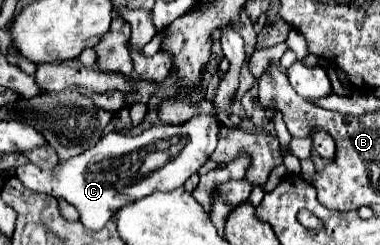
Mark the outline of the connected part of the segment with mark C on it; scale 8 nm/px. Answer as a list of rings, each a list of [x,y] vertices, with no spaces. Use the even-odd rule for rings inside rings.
[[[223,27],[223,39],[221,47],[229,61],[229,71],[219,83],[219,91],[213,99],[213,109],[207,115],[193,117],[185,125],[153,125],[147,131],[143,131],[137,137],[127,137],[119,133],[107,133],[103,139],[87,149],[85,153],[71,157],[63,165],[57,165],[51,171],[43,171],[35,167],[33,163],[17,167],[17,177],[29,187],[31,191],[41,191],[51,197],[63,197],[69,203],[73,203],[79,209],[81,223],[87,229],[103,229],[105,223],[113,215],[113,207],[117,203],[129,203],[129,199],[141,199],[149,195],[149,191],[171,191],[181,187],[195,171],[203,167],[203,163],[211,157],[211,153],[217,147],[217,133],[223,125],[219,113],[231,113],[231,107],[235,103],[237,87],[239,87],[239,71],[245,63],[245,47],[241,35],[237,31]],[[147,147],[155,147],[153,151],[163,153],[163,163],[159,163],[155,169],[147,167]]]

